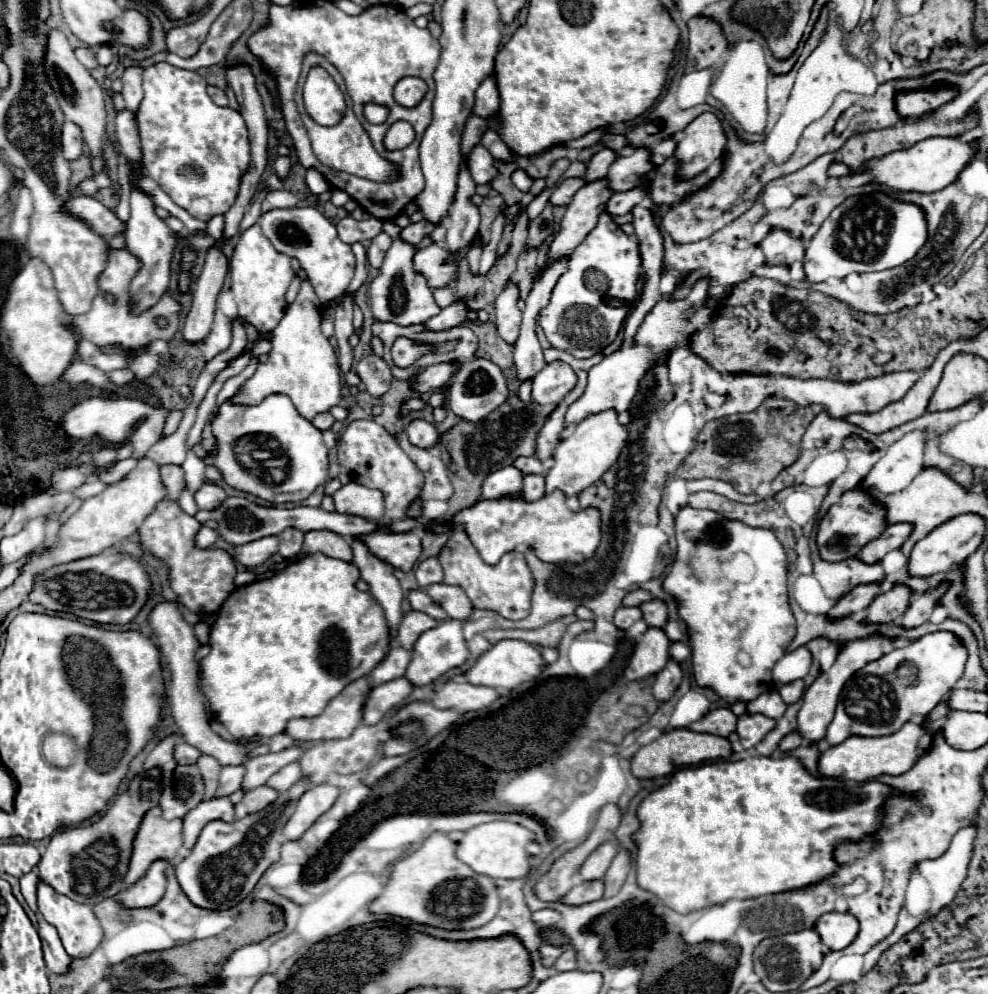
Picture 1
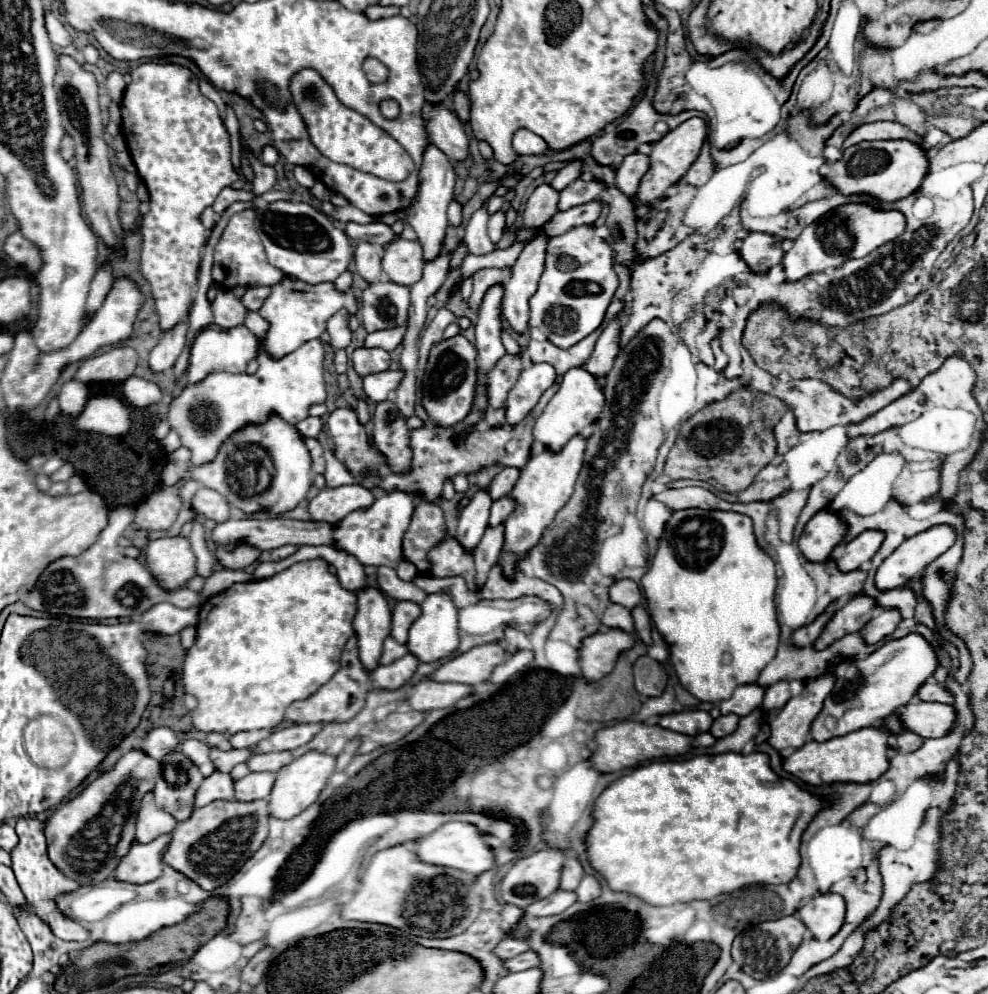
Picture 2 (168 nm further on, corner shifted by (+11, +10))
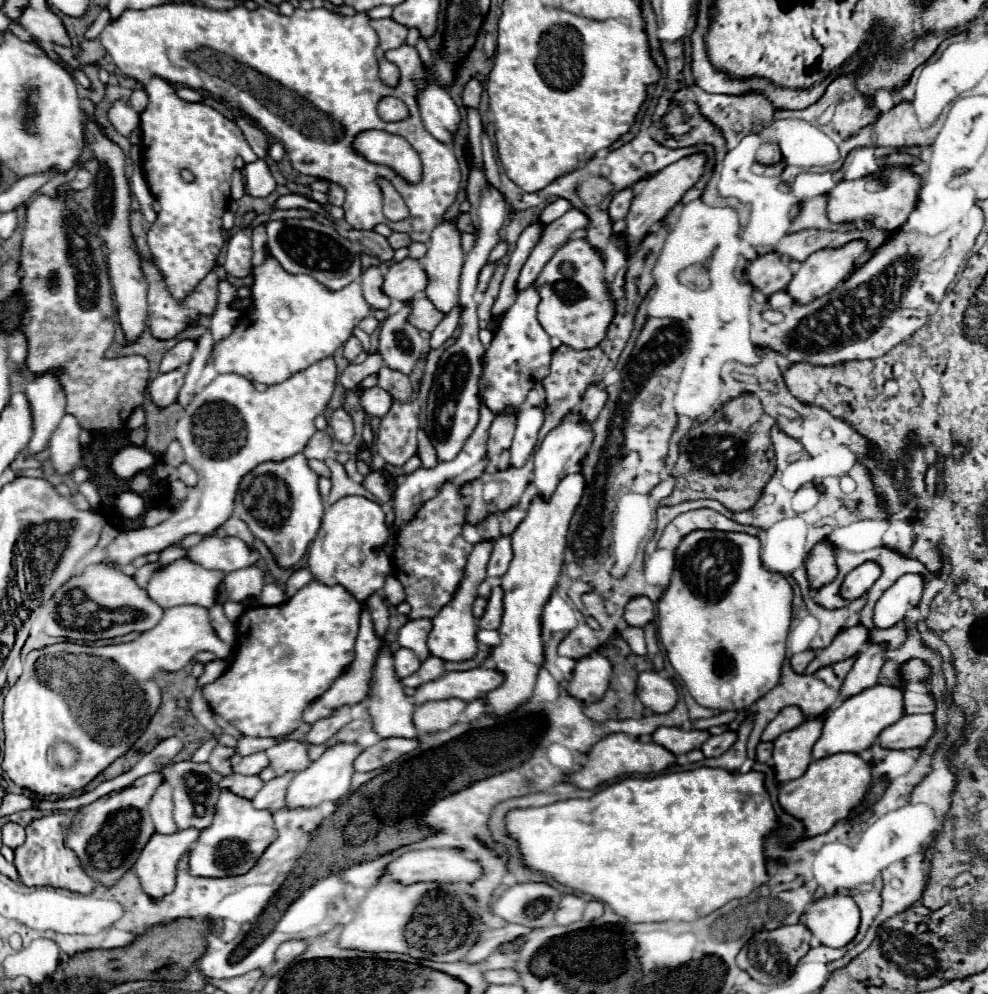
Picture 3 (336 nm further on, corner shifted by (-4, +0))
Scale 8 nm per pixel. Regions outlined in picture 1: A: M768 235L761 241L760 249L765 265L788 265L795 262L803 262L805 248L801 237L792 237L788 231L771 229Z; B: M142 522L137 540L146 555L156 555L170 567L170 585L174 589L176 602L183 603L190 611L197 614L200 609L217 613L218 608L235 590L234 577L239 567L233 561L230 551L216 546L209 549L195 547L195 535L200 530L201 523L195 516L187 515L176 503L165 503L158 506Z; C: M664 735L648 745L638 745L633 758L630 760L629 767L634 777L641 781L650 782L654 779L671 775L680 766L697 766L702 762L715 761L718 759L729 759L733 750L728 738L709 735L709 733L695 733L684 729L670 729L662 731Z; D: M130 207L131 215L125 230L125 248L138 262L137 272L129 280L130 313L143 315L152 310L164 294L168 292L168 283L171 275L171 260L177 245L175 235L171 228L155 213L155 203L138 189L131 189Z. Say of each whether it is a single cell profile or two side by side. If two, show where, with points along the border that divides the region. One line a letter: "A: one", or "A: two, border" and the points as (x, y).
A: one
B: one
C: one
D: one

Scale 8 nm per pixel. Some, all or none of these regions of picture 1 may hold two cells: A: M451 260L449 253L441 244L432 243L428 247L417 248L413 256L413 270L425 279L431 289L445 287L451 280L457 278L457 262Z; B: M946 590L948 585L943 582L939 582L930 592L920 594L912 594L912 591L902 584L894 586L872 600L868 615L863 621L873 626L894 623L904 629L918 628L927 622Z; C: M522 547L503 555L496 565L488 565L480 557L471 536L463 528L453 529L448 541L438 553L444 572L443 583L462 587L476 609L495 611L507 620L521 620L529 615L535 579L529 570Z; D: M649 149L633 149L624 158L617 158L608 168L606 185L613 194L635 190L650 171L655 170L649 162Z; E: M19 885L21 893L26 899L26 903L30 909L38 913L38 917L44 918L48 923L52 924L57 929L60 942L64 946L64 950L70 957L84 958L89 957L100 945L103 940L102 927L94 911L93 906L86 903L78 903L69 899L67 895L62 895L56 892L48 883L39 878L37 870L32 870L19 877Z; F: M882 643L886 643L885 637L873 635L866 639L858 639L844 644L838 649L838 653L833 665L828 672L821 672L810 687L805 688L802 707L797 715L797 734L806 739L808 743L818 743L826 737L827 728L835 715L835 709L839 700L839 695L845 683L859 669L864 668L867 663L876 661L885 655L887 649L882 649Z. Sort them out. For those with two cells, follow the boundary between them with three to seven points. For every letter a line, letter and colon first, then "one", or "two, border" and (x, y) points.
A: one
B: two, border (912, 594), (905, 611), (894, 623)
C: one
D: one
E: two, border (39, 878), (35, 889), (37, 912)
F: one

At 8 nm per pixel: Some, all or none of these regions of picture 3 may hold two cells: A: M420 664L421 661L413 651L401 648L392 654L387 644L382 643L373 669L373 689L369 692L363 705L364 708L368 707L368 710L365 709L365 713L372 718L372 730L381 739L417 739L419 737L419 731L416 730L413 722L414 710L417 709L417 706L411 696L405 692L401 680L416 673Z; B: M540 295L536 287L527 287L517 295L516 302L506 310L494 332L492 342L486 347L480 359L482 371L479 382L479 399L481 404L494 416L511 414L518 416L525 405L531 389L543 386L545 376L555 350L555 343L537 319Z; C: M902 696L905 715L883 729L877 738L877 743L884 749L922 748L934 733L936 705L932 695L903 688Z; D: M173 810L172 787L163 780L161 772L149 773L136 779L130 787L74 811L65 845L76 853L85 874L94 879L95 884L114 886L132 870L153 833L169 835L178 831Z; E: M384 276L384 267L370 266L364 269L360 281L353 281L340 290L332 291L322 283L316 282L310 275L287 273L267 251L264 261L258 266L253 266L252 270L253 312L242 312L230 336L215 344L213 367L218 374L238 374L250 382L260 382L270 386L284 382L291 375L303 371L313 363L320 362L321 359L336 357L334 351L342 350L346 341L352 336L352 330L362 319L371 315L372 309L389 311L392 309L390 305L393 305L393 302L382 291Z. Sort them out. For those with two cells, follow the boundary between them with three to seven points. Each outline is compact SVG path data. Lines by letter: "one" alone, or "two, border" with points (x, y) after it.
A: two, border (393, 654), (393, 671), (401, 679)
B: one
C: two, border (905, 714), (927, 712), (932, 714)
D: two, border (163, 780), (151, 795), (148, 803), (149, 816), (155, 831)
E: two, border (360, 281), (362, 296), (371, 309)

